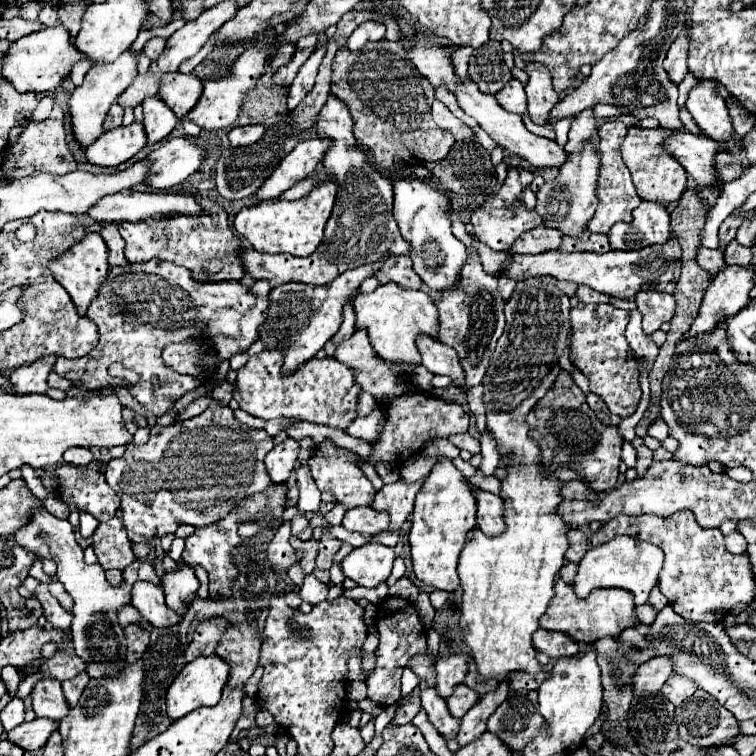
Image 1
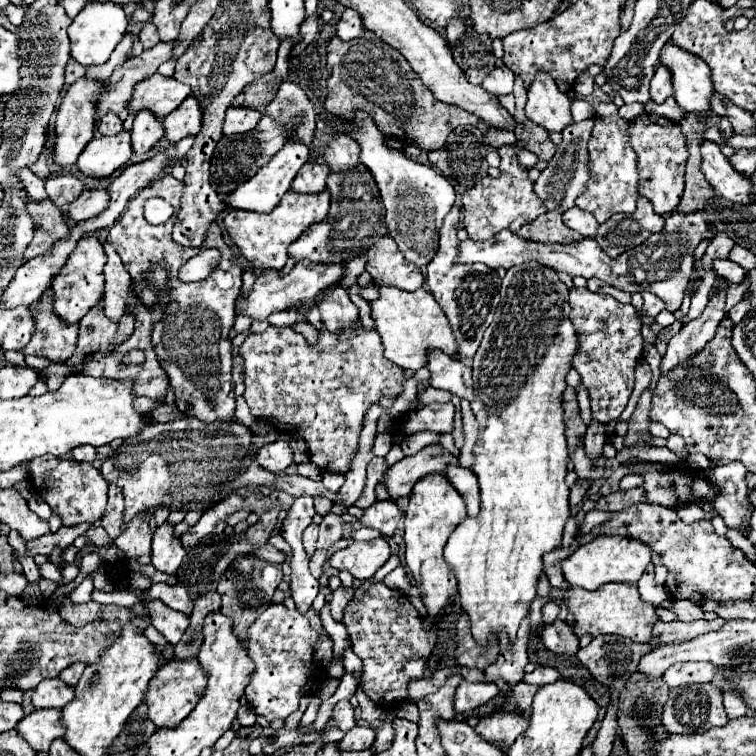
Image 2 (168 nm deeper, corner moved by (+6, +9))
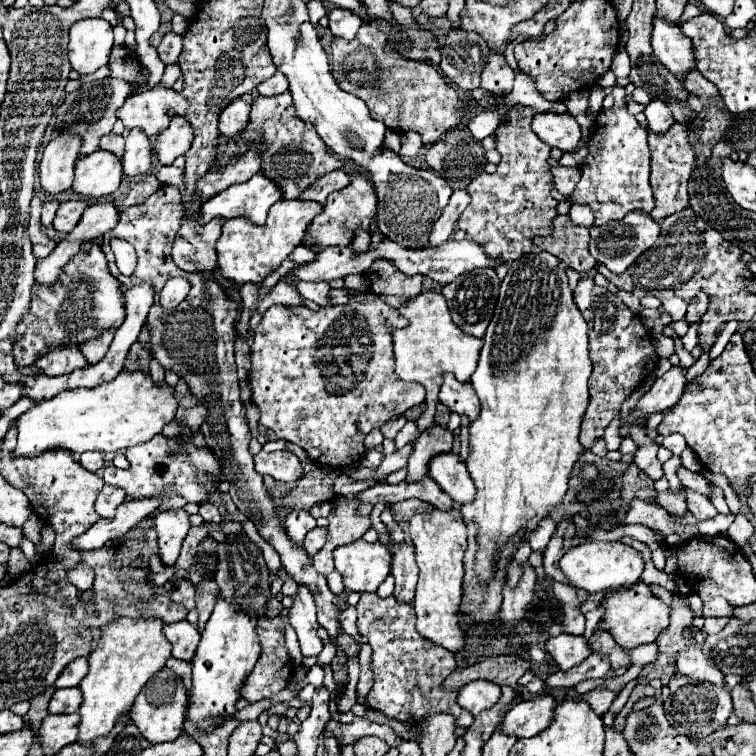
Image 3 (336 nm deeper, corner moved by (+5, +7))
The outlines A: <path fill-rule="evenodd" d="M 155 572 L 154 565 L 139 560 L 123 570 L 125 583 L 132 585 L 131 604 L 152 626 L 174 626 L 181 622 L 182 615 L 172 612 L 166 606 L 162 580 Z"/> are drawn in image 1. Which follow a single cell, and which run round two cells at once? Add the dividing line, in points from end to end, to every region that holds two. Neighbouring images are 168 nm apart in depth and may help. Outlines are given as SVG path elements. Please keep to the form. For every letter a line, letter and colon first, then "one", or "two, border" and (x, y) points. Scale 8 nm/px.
A: two, border (160, 583), (138, 580), (132, 585)

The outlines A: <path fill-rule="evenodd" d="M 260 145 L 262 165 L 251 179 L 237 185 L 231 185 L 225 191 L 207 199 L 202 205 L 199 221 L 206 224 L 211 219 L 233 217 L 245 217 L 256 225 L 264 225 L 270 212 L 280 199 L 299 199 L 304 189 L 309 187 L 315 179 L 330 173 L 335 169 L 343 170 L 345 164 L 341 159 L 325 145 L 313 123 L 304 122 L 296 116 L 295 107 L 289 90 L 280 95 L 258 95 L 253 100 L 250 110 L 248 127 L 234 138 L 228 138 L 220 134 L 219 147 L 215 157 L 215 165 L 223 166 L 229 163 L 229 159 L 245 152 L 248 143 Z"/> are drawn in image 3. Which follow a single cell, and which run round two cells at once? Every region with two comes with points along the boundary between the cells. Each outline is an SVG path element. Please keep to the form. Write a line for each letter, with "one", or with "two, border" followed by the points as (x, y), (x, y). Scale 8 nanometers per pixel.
A: two, border (262, 170), (279, 188), (283, 198)

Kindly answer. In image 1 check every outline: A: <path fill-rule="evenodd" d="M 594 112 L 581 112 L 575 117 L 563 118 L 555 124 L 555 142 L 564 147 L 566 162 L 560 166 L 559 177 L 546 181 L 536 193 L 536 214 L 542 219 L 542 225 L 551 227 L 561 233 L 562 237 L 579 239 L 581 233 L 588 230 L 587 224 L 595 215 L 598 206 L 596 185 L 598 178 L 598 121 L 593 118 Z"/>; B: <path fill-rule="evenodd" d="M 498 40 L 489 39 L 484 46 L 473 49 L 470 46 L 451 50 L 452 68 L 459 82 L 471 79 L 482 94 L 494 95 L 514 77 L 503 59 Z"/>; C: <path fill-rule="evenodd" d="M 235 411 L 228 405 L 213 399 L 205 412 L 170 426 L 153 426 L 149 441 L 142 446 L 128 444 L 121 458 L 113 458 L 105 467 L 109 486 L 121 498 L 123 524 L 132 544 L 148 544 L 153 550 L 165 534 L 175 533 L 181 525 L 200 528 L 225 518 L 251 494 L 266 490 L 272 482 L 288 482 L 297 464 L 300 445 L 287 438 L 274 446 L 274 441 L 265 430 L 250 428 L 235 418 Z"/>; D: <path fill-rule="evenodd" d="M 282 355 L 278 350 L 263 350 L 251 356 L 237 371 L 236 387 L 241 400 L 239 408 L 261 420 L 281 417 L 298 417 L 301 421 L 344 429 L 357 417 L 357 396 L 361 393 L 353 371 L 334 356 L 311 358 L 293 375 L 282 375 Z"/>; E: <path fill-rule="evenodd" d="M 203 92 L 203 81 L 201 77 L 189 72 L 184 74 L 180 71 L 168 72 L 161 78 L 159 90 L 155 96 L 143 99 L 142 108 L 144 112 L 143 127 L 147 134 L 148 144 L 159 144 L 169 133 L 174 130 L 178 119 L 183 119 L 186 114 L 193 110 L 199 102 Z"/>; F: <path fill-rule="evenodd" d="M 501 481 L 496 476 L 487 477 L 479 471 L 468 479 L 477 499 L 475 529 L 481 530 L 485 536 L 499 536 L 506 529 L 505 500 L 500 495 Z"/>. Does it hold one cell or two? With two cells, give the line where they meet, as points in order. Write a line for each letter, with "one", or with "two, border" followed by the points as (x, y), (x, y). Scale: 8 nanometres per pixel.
A: two, border (572, 117), (567, 132), (564, 147)
B: two, border (474, 49), (468, 60), (467, 70), (470, 78)
C: two, border (273, 445), (263, 458), (266, 472), (272, 481)
D: one
E: two, border (156, 94), (168, 107), (177, 119)
F: two, border (473, 488), (476, 486), (499, 495)

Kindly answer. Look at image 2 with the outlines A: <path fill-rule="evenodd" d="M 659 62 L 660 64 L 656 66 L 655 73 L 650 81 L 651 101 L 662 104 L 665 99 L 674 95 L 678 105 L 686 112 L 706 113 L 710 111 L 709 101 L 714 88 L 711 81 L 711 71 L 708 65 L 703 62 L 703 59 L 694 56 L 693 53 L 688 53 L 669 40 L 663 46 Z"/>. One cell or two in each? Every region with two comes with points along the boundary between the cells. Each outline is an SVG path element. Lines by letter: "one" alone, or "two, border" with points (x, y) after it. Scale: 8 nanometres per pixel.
A: two, border (660, 64), (670, 73), (671, 88), (674, 94)

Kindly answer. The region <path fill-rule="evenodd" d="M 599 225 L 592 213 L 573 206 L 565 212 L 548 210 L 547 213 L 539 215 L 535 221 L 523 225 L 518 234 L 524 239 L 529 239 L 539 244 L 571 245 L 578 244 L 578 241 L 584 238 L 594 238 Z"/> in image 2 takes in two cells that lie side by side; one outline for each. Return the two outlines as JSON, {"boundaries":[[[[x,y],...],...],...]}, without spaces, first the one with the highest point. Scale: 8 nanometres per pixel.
{"boundaries":[[[[576,206],[562,212],[562,218],[567,227],[581,233],[584,238],[594,238],[600,225],[592,213]]],[[[548,210],[547,213],[539,215],[535,221],[523,225],[518,234],[539,244],[571,245],[584,239],[584,235],[565,225],[559,210]]]]}

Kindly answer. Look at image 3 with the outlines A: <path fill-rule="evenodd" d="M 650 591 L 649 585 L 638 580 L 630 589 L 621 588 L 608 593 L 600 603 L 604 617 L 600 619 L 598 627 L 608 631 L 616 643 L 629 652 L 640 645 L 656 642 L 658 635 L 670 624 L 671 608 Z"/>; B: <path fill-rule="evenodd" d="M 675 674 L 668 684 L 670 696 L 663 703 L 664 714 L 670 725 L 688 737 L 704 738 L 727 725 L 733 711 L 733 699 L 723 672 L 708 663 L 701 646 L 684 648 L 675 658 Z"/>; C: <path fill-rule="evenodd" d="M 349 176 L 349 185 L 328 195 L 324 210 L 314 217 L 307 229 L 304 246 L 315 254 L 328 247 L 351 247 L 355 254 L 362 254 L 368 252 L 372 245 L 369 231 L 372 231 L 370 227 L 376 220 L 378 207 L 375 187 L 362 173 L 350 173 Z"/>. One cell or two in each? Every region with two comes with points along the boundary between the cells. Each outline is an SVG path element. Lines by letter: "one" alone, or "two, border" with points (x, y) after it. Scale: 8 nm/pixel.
A: one
B: two, border (676, 673), (693, 680), (709, 681), (715, 686), (727, 689)
C: two, border (368, 232), (361, 227), (353, 235), (350, 243), (351, 246)

